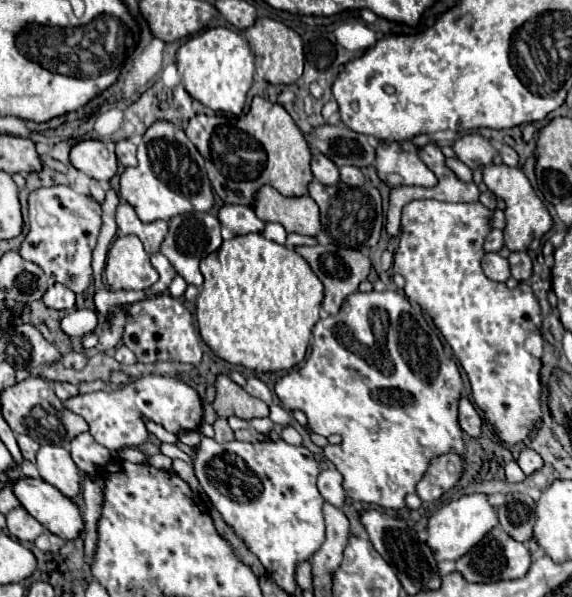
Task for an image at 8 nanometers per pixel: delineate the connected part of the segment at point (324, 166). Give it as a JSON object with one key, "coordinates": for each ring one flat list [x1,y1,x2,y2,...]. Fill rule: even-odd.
{"coordinates":[[323,154,313,156,311,170,313,170,315,180,321,182,321,184,325,184,325,186,331,186,331,184,339,182,339,170,337,170,337,166,327,156,323,156]]}

